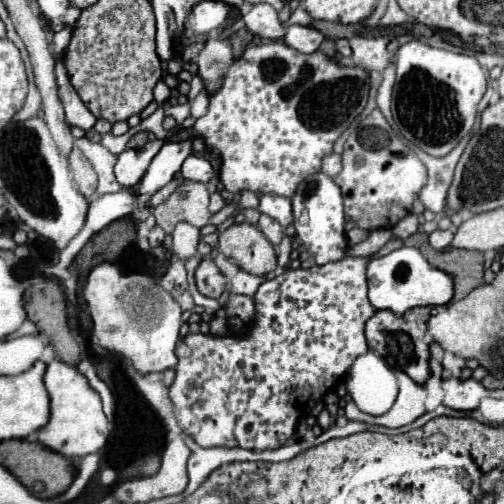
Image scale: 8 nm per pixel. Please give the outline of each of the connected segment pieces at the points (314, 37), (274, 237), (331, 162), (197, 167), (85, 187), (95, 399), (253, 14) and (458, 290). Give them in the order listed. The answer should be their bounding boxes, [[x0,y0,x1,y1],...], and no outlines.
[[283,26,323,54],[257,214,283,246],[321,154,341,178],[181,154,215,184],[69,148,97,198],[39,360,109,458],[243,4,285,40],[423,244,483,300]]

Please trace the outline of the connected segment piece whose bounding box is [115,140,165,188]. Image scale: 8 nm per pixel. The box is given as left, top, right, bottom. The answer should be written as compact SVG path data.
M151 140L143 148L123 150L117 156L117 164L115 164L115 176L119 184L125 188L133 188L143 178L149 162L153 160L153 156L159 152L163 144L165 140Z

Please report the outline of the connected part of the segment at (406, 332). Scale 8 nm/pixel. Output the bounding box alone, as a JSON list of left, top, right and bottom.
[365,310,429,384]

